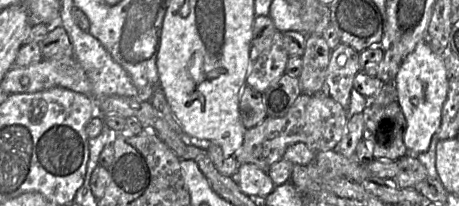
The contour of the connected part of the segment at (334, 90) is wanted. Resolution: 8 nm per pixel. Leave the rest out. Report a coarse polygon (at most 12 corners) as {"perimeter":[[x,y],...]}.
{"perimeter":[[342,42],[331,51],[325,93],[346,111],[359,52]]}

